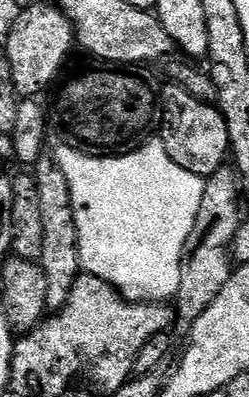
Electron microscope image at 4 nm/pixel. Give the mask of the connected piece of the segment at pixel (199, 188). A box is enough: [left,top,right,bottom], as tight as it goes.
[52,140,206,303]

